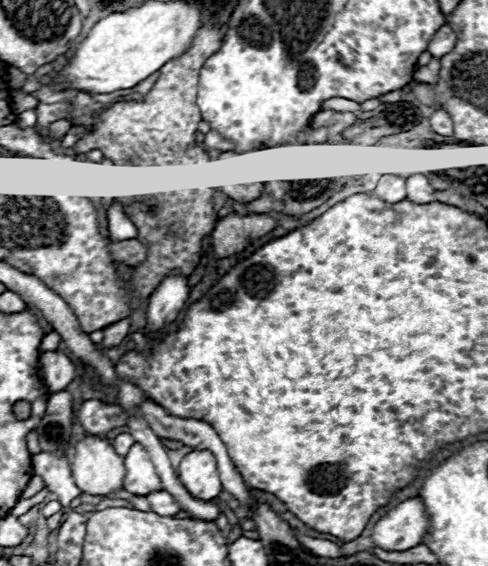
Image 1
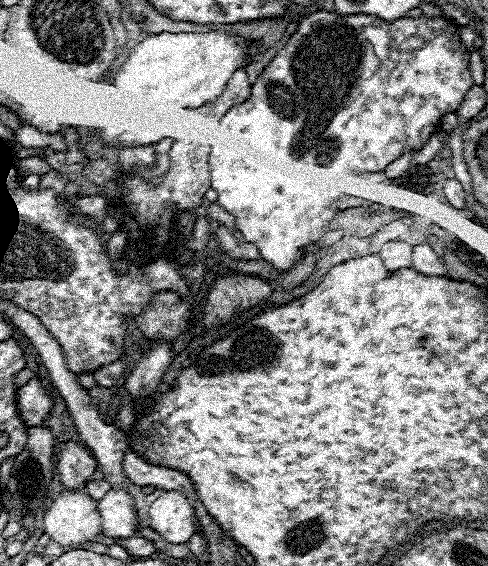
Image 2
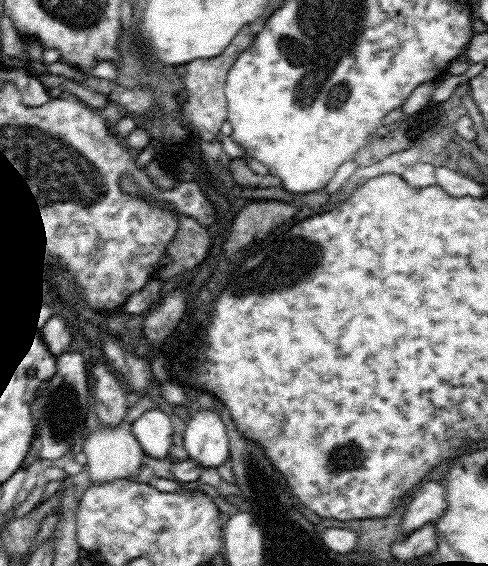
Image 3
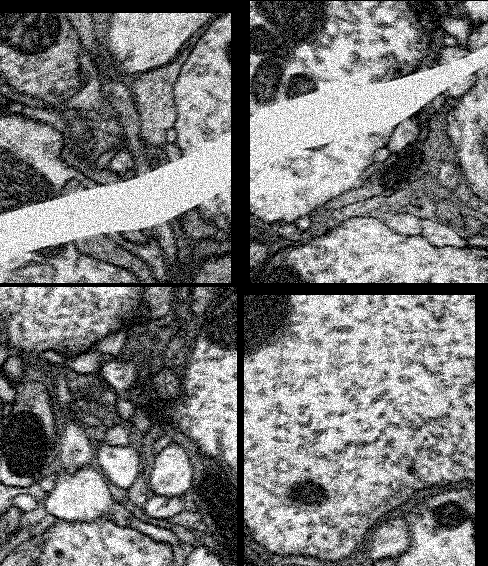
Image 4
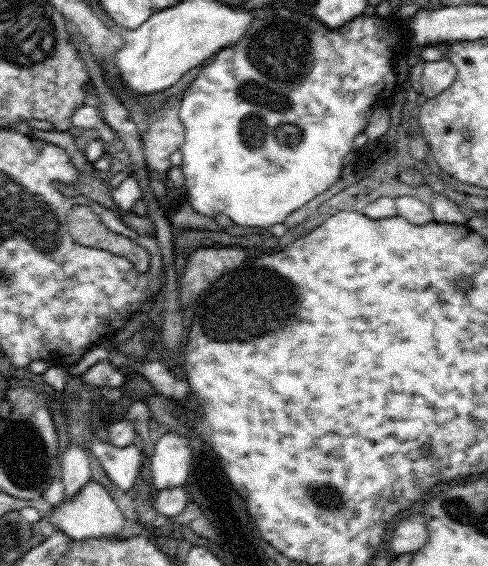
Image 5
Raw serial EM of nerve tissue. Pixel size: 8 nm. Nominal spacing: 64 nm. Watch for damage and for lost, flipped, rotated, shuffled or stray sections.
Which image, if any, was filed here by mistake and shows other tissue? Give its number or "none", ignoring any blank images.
none

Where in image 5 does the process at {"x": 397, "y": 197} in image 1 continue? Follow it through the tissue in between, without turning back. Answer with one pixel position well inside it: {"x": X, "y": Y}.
{"x": 383, "y": 209}

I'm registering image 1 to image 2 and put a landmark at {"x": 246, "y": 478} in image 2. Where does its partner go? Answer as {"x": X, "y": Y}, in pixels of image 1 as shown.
{"x": 270, "y": 423}

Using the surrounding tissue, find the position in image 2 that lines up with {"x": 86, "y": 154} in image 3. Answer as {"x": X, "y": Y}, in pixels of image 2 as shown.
{"x": 60, "y": 233}

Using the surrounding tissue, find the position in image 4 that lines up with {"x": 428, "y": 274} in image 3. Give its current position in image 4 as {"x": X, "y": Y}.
{"x": 387, "y": 320}

